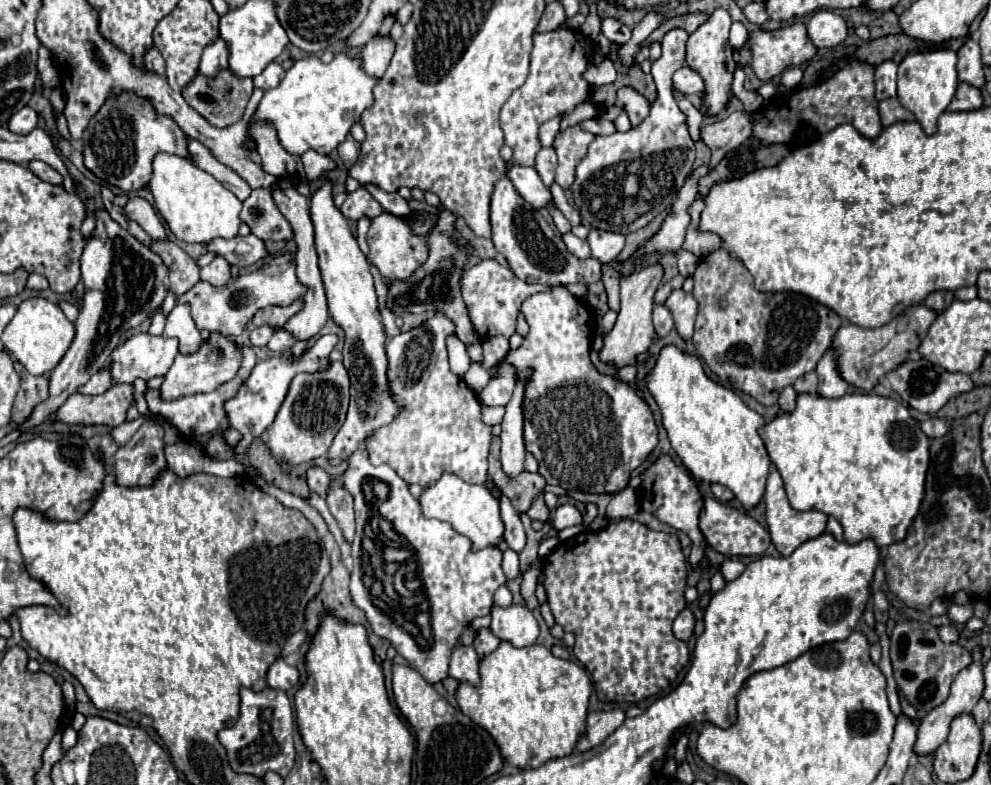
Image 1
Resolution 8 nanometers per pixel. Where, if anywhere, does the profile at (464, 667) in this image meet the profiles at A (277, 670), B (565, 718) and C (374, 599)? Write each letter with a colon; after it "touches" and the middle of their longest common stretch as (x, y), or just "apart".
A: apart
B: touches (479, 676)
C: touches (450, 658)

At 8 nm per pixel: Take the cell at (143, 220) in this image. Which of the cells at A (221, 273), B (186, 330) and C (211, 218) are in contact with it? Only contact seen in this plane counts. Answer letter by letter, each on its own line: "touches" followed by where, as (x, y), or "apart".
A: apart
B: apart
C: touches (155, 209)

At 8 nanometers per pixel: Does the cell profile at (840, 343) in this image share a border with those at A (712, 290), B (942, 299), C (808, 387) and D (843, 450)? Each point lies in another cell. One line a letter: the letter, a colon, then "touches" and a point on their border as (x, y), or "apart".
A: touches (835, 333)
B: touches (930, 308)
C: apart
D: touches (862, 390)

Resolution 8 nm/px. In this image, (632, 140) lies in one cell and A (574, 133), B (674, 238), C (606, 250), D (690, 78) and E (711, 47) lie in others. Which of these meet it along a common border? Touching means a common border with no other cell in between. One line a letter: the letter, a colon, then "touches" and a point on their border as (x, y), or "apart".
A: touches (580, 161)
B: touches (680, 188)
C: touches (608, 230)
D: touches (674, 73)
E: touches (686, 49)

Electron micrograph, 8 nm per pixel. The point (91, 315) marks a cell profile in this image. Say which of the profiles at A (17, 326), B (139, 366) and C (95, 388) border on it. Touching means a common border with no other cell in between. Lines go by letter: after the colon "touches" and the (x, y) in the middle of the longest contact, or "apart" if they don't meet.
A: touches (65, 351)
B: touches (111, 353)
C: touches (88, 379)

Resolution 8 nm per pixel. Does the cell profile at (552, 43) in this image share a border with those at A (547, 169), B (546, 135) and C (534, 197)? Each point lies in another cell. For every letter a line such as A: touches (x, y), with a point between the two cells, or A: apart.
A: touches (535, 156)
B: touches (540, 126)
C: touches (522, 165)

